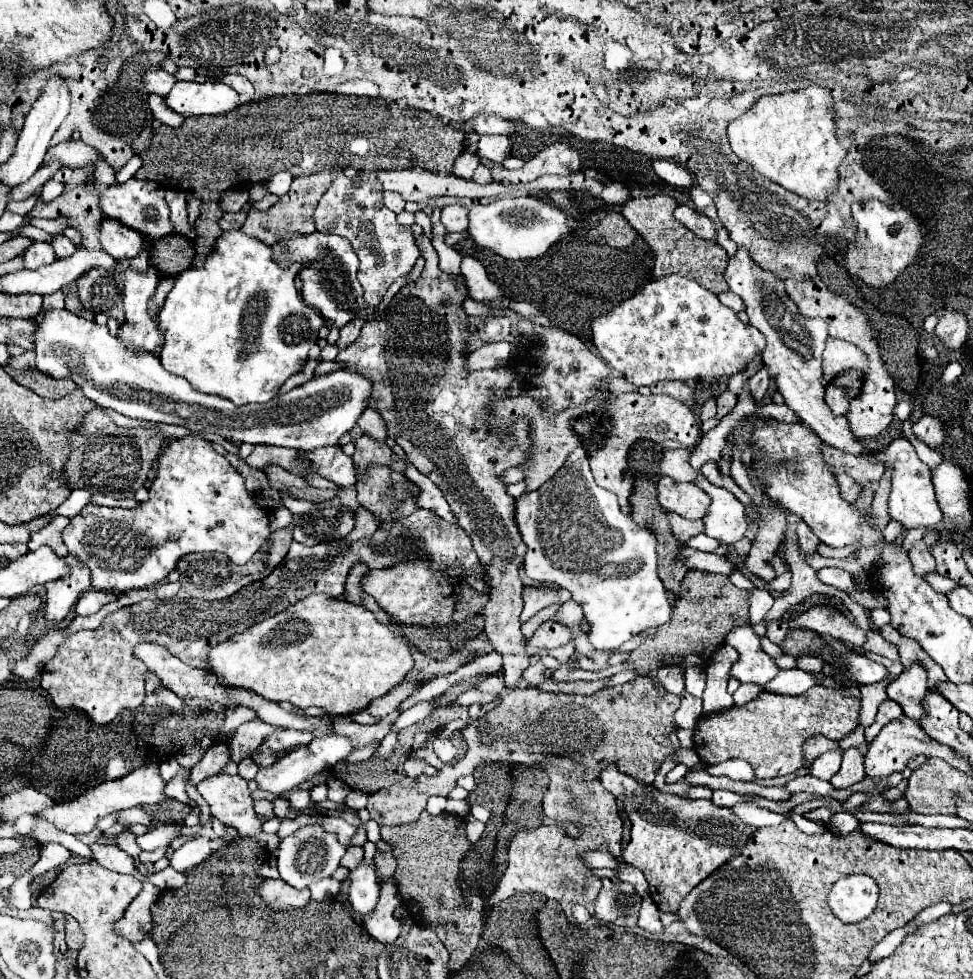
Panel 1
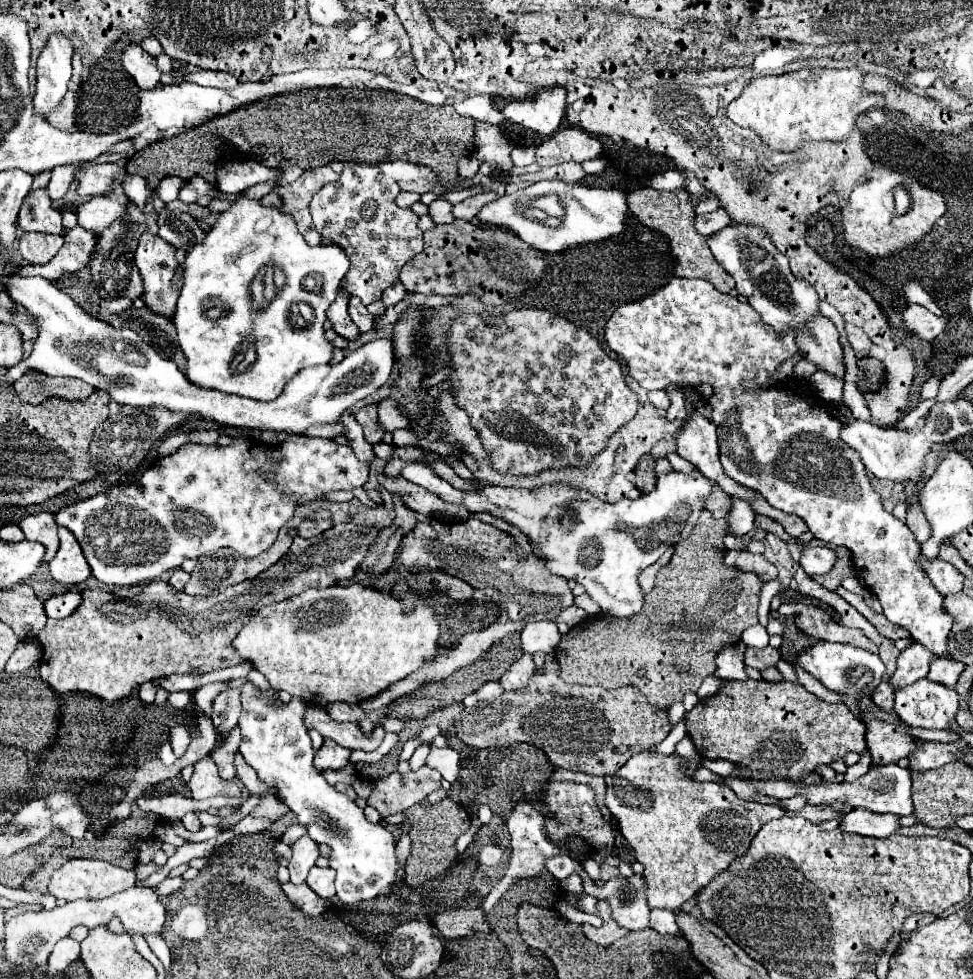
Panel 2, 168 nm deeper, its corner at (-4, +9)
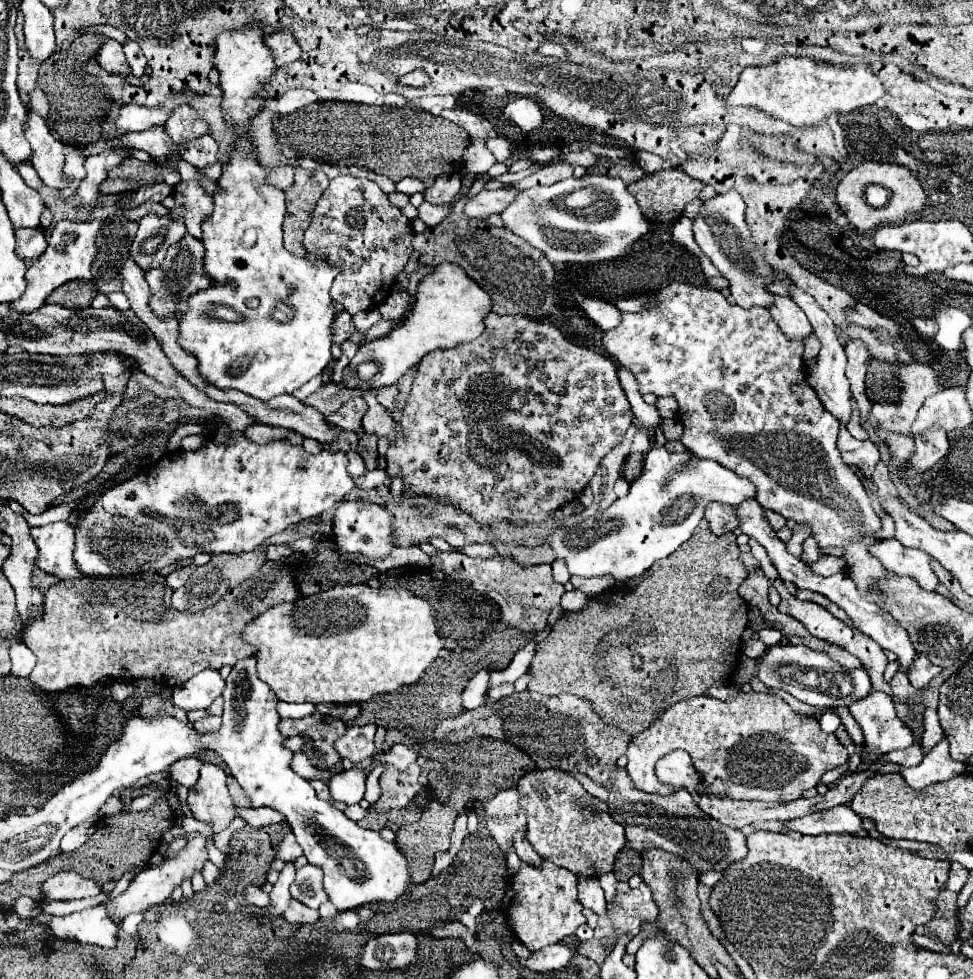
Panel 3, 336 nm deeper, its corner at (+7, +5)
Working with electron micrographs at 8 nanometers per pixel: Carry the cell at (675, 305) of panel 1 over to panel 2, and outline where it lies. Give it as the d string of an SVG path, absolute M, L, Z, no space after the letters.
M673 277L665 287L661 287L659 291L655 291L653 295L647 295L639 301L631 301L631 303L623 303L621 307L615 309L615 313L611 315L611 319L607 321L607 327L605 327L605 341L607 345L621 357L623 361L623 367L627 369L627 373L647 391L653 391L653 389L665 389L669 385L677 385L677 387L693 387L701 399L711 407L711 421L717 425L717 437L719 437L719 457L721 457L721 463L723 463L723 469L725 473L737 481L739 485L747 487L747 489L753 489L753 491L759 491L767 501L769 505L773 505L775 509L781 509L783 513L793 513L793 515L799 515L809 531L825 541L825 543L833 543L833 545L843 545L847 547L851 553L853 553L853 563L857 567L857 573L859 577L865 579L867 587L877 595L881 607L883 607L883 613L885 617L907 629L911 633L911 637L919 643L923 643L925 647L929 647L935 655L939 657L949 657L947 655L947 633L953 625L953 619L951 615L947 615L943 611L943 595L931 585L931 581L927 579L927 573L919 567L917 563L917 557L919 557L919 543L915 541L915 535L905 527L905 523L901 523L899 519L895 519L891 513L887 513L883 509L883 503L881 503L881 497L879 493L871 487L869 483L869 475L859 459L859 453L851 447L847 447L843 441L841 441L841 429L843 429L843 423L837 419L837 417L831 417L829 411L813 397L813 391L809 389L807 383L797 383L797 381L791 381L791 383L779 383L775 381L773 373L777 371L777 367L791 359L793 355L797 355L797 345L795 345L795 339L793 339L793 331L787 331L787 335L775 335L775 331L771 327L767 327L761 319L759 319L759 313L749 305L749 303L739 303L735 297L731 295L725 295L725 293L719 293L711 283L703 281L703 279L683 279L683 277Z

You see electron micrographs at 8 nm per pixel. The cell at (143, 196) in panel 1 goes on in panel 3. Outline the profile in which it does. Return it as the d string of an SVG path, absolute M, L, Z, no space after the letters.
M28 111L26 135L34 151L32 165L38 171L44 185L54 189L66 189L68 183L72 183L72 179L64 175L64 145L52 137L46 121L34 111Z

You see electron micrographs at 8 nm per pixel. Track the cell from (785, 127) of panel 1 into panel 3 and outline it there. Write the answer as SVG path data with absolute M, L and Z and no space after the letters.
M780 57L774 65L746 67L726 99L726 107L752 107L792 127L818 127L832 113L844 115L876 103L884 87L868 65L834 67L806 57Z

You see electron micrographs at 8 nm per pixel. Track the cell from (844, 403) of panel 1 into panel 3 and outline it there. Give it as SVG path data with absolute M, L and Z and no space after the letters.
M776 295L776 307L772 307L770 313L788 339L804 341L806 337L810 337L812 325L808 323L808 317L804 315L804 311L792 299Z

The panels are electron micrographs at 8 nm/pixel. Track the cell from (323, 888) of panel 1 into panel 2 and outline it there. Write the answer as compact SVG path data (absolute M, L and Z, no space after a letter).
M313 867L309 871L309 877L307 877L307 885L323 899L331 899L335 895L335 885L333 885L333 879L335 879L335 871L331 869L321 869L321 867Z

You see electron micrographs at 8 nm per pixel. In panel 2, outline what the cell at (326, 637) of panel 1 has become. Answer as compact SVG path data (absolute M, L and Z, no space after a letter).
M353 583L347 587L307 589L297 597L263 607L235 637L235 651L243 659L249 657L275 691L287 691L293 697L301 697L307 705L325 707L335 701L361 703L369 699L371 693L383 691L391 683L409 677L437 655L441 647L439 639L439 613L433 607L417 605L407 613L403 601L395 599L391 593Z

